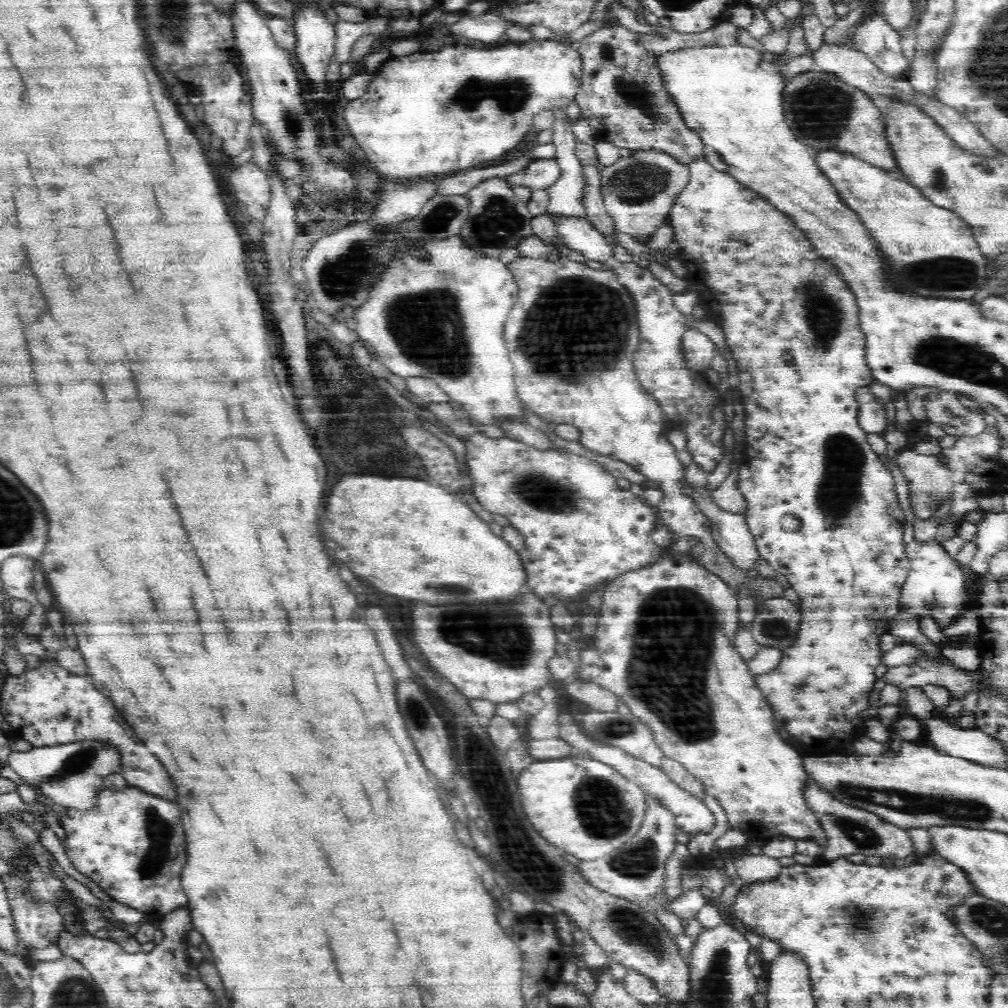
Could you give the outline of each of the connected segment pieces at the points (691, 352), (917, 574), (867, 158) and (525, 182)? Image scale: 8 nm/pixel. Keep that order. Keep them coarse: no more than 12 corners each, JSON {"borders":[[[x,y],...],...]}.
{"borders":[[[695,326],[684,331],[688,365],[711,375],[718,345]],[[935,539],[905,545],[902,612],[949,628],[970,605],[966,572]],[[837,74],[788,78],[783,113],[816,153],[901,176],[883,114]],[[532,158],[510,184],[542,190],[558,178],[553,159]]]}

